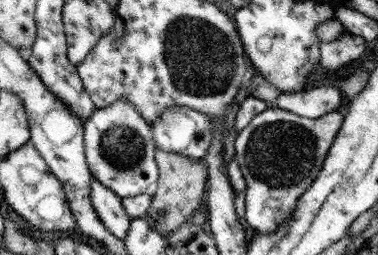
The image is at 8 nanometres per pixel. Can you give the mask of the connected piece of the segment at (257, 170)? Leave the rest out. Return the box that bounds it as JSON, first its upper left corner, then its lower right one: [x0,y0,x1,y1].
[234,107,343,234]

